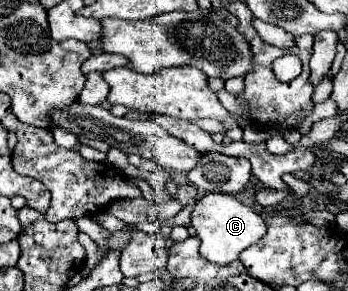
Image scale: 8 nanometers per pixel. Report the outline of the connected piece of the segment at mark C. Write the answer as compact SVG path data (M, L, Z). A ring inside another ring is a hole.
M209 193L201 197L191 213L191 225L195 227L197 235L203 239L201 249L199 249L201 255L207 261L217 263L217 265L229 265L237 261L239 253L251 247L253 243L257 243L267 231L261 215L257 215L251 207L239 203L235 197L223 195L223 193Z

